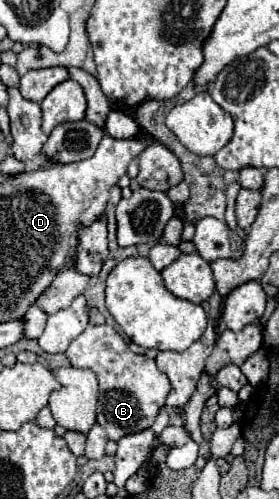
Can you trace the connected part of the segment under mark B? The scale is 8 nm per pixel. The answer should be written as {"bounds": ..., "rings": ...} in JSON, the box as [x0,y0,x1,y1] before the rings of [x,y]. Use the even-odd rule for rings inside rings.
{"bounds":[66,326,170,440],"rings":[[[88,326],[66,350],[70,364],[76,368],[88,368],[98,376],[100,396],[98,396],[98,416],[96,422],[106,430],[110,440],[120,440],[122,436],[142,432],[154,424],[160,408],[164,408],[166,396],[170,392],[170,382],[164,372],[158,370],[152,358],[134,354],[120,334],[104,326]]]}

